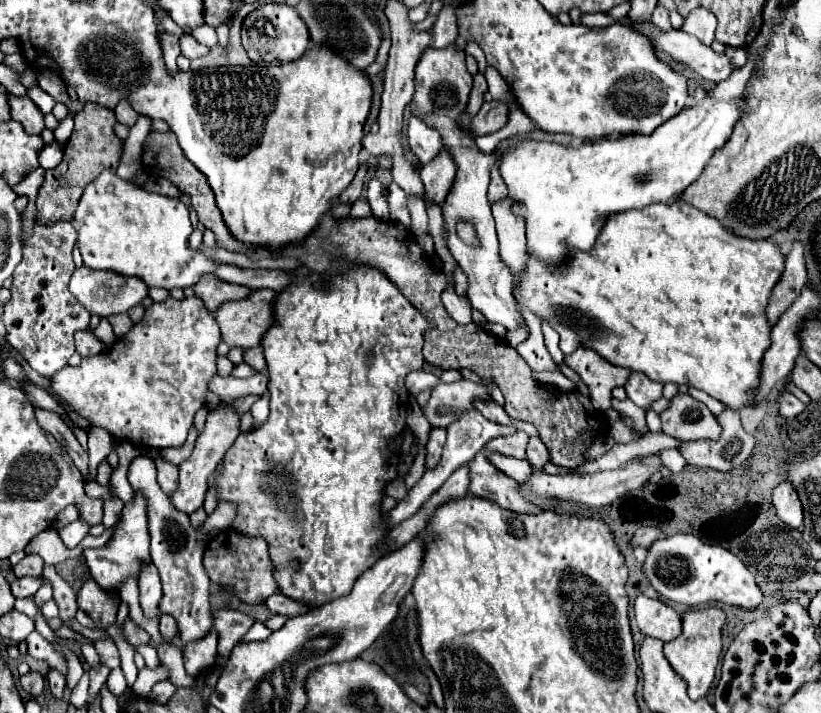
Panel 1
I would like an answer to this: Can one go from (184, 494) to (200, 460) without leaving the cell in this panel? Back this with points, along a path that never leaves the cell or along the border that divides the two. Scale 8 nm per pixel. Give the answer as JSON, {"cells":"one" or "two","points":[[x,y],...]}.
{"cells":"one","points":[[195,479]]}

